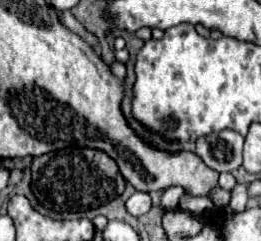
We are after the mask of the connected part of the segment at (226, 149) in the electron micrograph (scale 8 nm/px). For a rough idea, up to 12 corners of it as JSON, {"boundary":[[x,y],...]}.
{"boundary":[[233,130],[197,140],[197,156],[217,172],[243,160],[243,136]]}

